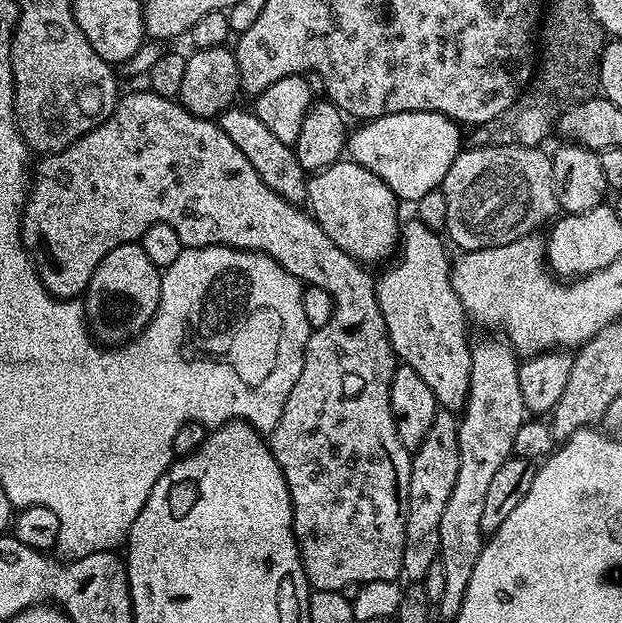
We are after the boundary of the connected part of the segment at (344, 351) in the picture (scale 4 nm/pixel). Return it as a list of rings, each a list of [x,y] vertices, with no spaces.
[[[150,90],[137,92],[136,94],[127,92],[120,97],[119,103],[115,105],[115,110],[93,132],[85,132],[69,148],[65,148],[56,154],[49,154],[38,159],[39,163],[34,163],[33,177],[29,182],[27,191],[27,202],[21,208],[21,237],[23,246],[31,256],[35,264],[35,271],[39,273],[43,286],[54,298],[73,298],[78,299],[84,293],[97,268],[97,264],[113,248],[117,248],[126,242],[139,242],[143,237],[145,228],[160,222],[169,224],[169,228],[174,228],[177,236],[181,236],[184,247],[188,246],[232,246],[234,250],[257,250],[260,254],[268,254],[285,272],[289,272],[293,277],[308,286],[325,288],[335,301],[333,316],[329,316],[329,324],[325,328],[311,331],[311,339],[307,341],[305,356],[303,357],[303,367],[301,376],[297,376],[297,384],[293,384],[293,392],[289,392],[289,400],[285,400],[285,408],[281,412],[281,420],[271,430],[269,435],[269,445],[281,472],[287,481],[289,496],[291,497],[291,507],[293,508],[293,524],[295,525],[295,539],[299,542],[299,554],[303,557],[303,571],[307,573],[308,583],[315,590],[337,590],[346,591],[346,586],[358,588],[364,582],[373,580],[396,581],[403,573],[403,553],[405,552],[405,524],[407,515],[405,513],[405,502],[401,497],[401,491],[406,492],[409,488],[411,479],[411,456],[412,451],[401,444],[401,436],[397,436],[397,424],[393,420],[393,412],[389,404],[389,388],[393,380],[393,372],[397,365],[395,349],[391,347],[391,341],[385,328],[385,320],[381,316],[381,308],[375,299],[376,279],[371,278],[371,274],[366,265],[359,263],[356,258],[349,256],[325,232],[320,228],[318,222],[311,217],[306,209],[300,208],[296,203],[285,200],[261,176],[257,176],[253,164],[245,160],[245,156],[237,149],[237,144],[225,136],[225,132],[219,126],[218,121],[210,118],[198,118],[193,116],[178,101],[162,98],[152,94]]]

